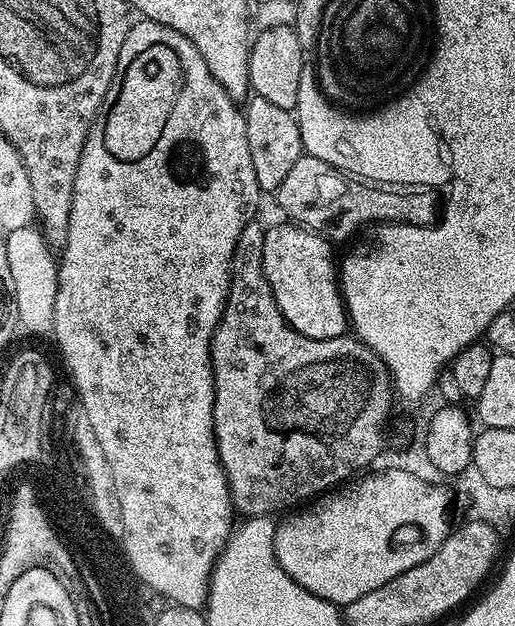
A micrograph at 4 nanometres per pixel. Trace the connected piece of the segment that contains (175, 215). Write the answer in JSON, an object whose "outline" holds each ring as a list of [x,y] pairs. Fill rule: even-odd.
{"outline":[[[147,20],[136,21],[129,25],[122,52],[118,52],[114,80],[92,121],[78,160],[66,244],[58,254],[57,296],[51,333],[56,336],[59,357],[64,358],[74,371],[74,382],[81,388],[83,421],[96,426],[100,446],[104,446],[104,454],[108,454],[108,462],[112,462],[112,471],[108,474],[116,474],[116,490],[120,490],[120,498],[116,502],[124,502],[118,511],[118,522],[128,522],[128,546],[124,551],[130,555],[130,564],[146,579],[153,595],[161,594],[169,598],[169,603],[200,610],[203,602],[207,603],[210,598],[208,583],[212,580],[212,569],[234,533],[234,507],[214,436],[212,337],[224,311],[224,303],[228,301],[238,236],[242,236],[242,228],[257,217],[256,205],[260,202],[262,191],[258,176],[254,176],[254,160],[250,160],[250,140],[246,140],[246,120],[241,107],[220,87],[218,80],[210,76],[210,68],[206,68],[202,52],[198,52],[198,48],[194,48],[182,32],[174,32],[174,28]]]}

